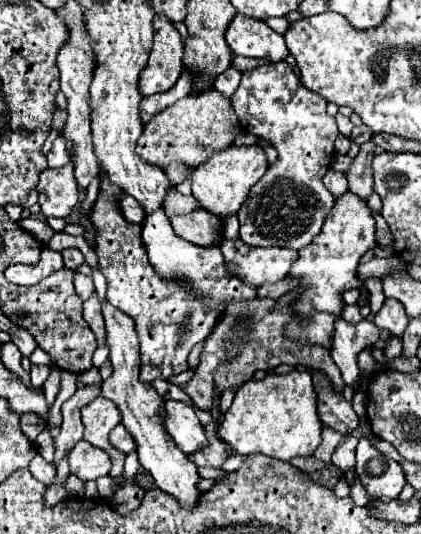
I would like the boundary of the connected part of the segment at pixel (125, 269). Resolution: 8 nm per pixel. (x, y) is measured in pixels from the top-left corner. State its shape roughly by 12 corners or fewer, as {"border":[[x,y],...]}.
{"border":[[101,178],[95,250],[107,302],[135,320],[141,382],[189,370],[221,316],[147,260]]}

